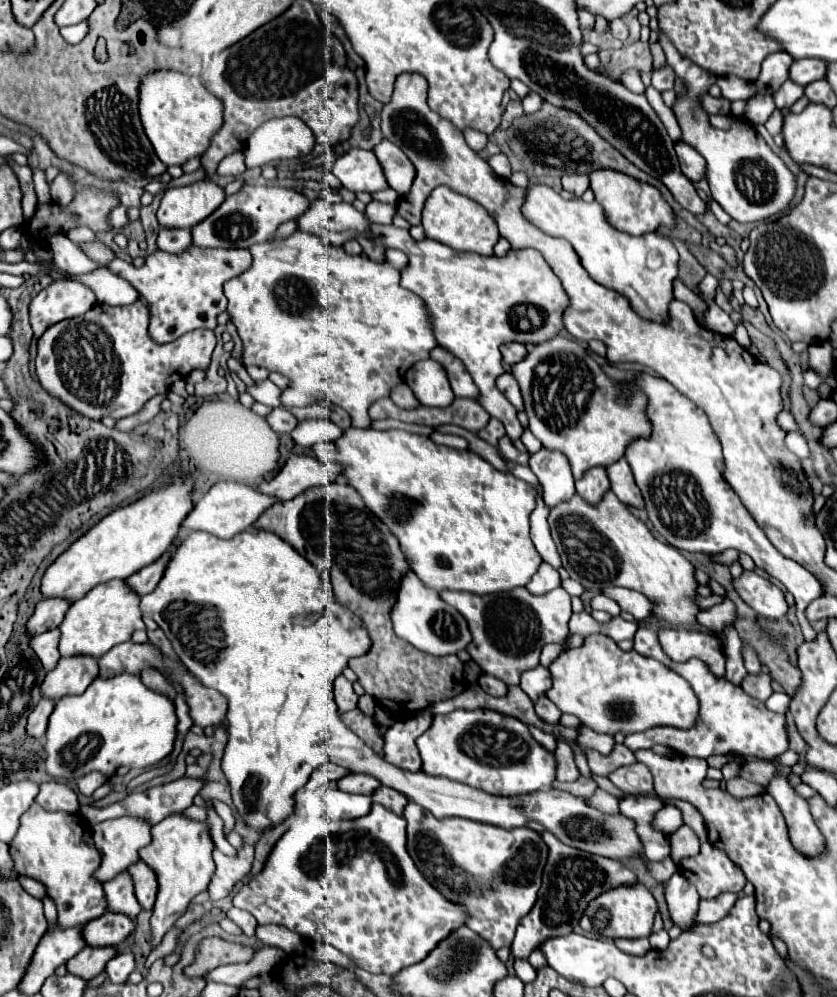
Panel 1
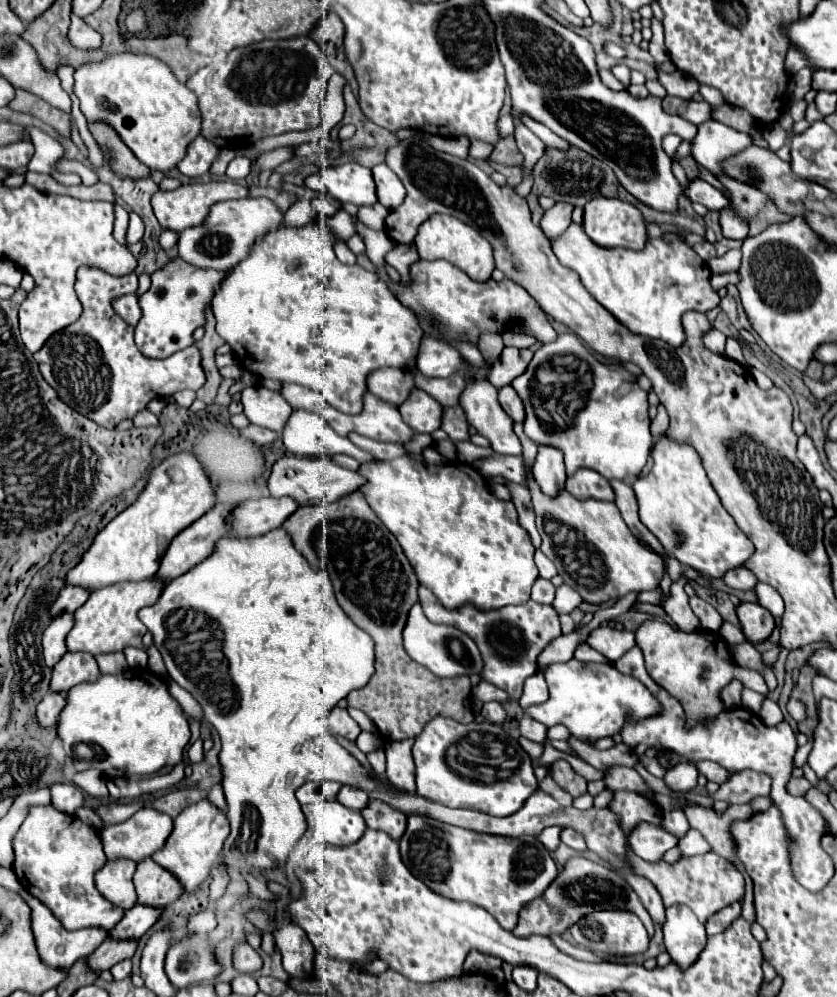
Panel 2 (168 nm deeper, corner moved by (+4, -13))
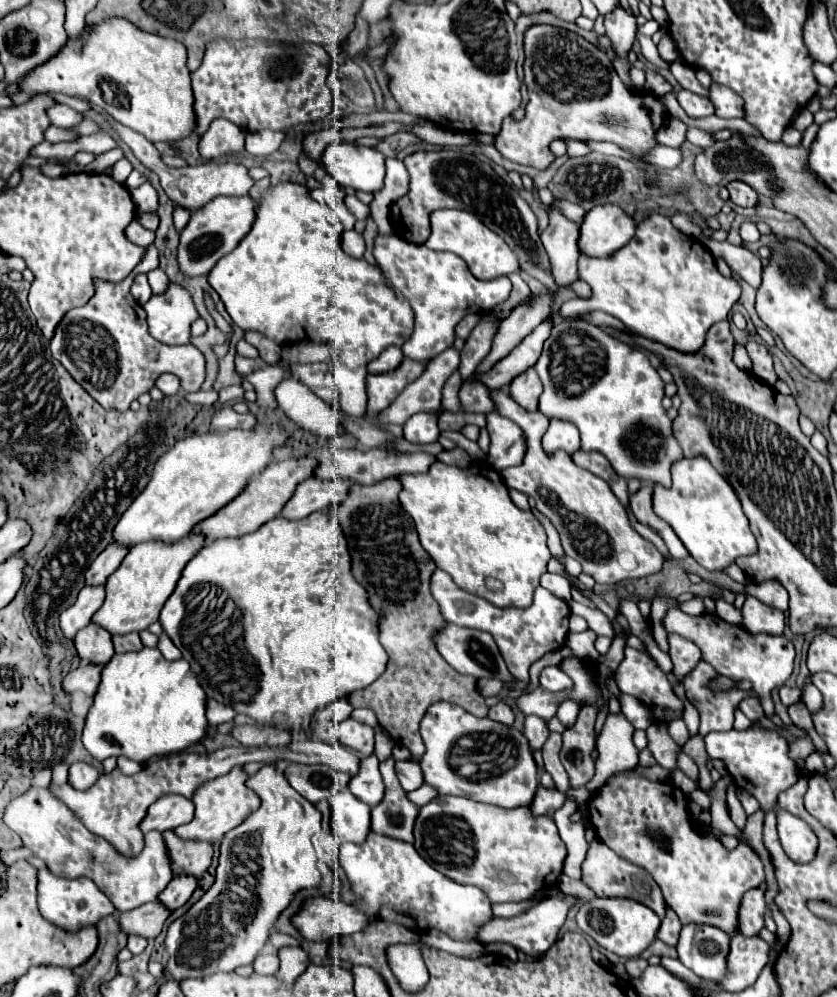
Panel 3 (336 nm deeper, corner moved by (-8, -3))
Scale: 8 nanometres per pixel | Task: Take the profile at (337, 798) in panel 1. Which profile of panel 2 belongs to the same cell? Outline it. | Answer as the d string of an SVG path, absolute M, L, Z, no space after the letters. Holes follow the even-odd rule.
M338 801L320 803L320 823L322 823L322 841L336 847L356 843L366 831L366 823L360 811L348 809Z

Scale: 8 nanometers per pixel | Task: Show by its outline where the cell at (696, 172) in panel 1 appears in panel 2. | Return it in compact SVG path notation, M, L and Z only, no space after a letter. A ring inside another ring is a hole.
M702 179L690 181L686 193L688 193L690 201L706 205L710 211L722 211L728 207L728 199L722 195L722 191L718 191L716 187L712 187L710 183L706 183Z

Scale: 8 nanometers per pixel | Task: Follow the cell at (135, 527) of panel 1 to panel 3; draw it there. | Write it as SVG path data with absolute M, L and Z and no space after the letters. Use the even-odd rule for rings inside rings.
M266 425L254 431L234 429L226 433L192 435L178 441L156 461L150 483L120 517L112 541L130 549L146 541L160 539L164 543L176 543L184 539L196 523L230 503L256 473L264 471L272 449L284 443L286 433L278 427Z

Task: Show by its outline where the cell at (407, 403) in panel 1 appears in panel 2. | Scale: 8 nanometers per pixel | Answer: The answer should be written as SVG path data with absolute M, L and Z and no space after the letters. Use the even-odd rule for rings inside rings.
M382 367L368 375L368 391L376 397L400 405L414 387L414 375L408 369L396 367Z

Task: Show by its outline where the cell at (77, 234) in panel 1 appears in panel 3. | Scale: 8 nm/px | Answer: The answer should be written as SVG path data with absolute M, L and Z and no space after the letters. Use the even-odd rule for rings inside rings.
M148 247L146 257L134 267L134 271L120 283L96 279L94 297L78 309L66 313L56 327L50 341L52 355L68 369L76 383L80 383L104 409L128 411L130 403L142 393L148 393L162 373L172 373L180 379L184 391L198 391L206 379L206 361L200 349L192 343L170 347L148 333L146 315L140 317L130 295L130 285L136 275L158 268L158 251Z

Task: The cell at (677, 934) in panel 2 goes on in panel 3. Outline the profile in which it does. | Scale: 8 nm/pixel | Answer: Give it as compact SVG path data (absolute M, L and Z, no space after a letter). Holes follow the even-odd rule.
M682 925L678 939L678 959L698 977L718 981L726 973L726 953L730 935L712 925Z

